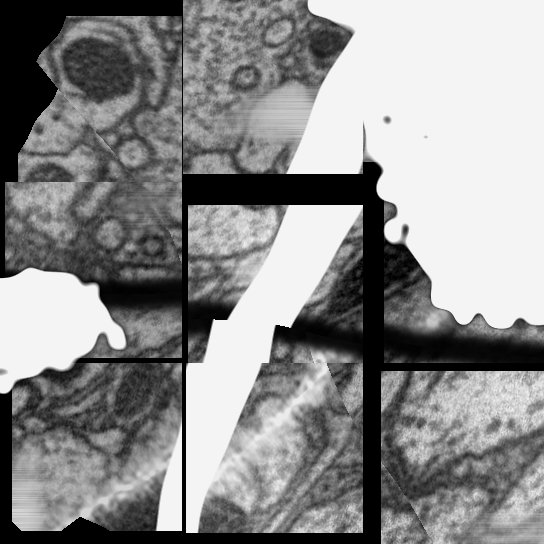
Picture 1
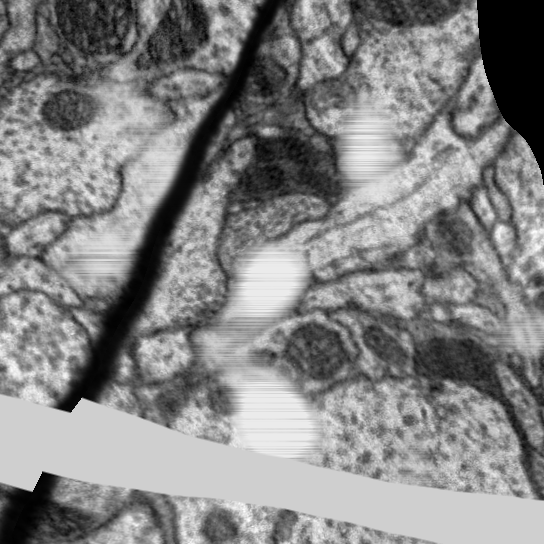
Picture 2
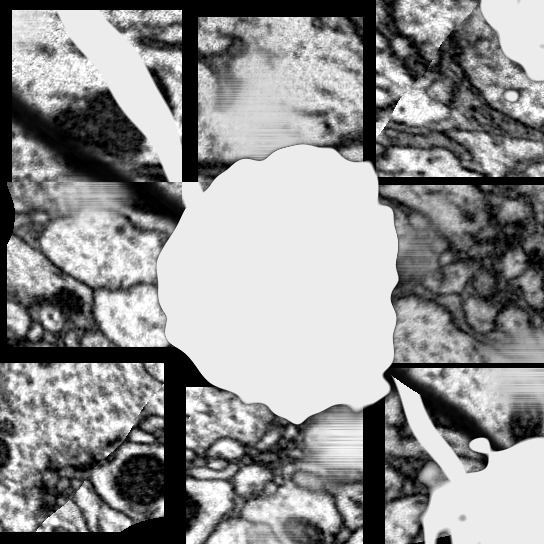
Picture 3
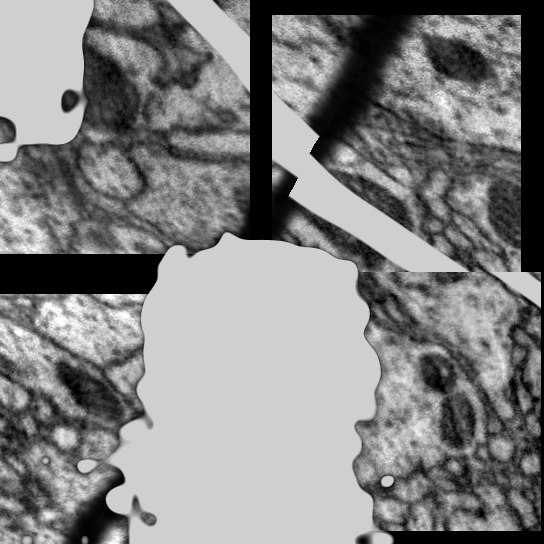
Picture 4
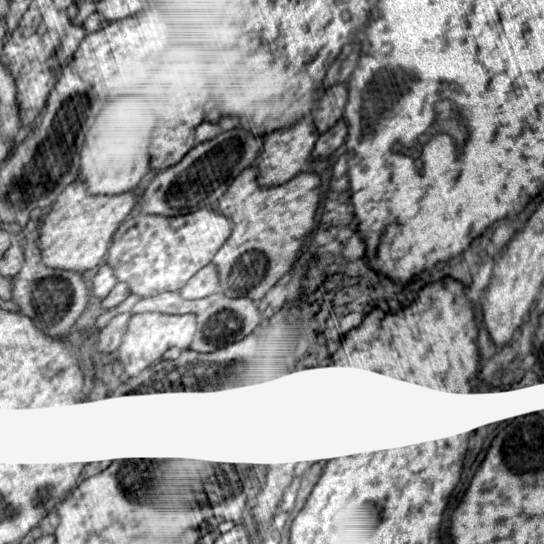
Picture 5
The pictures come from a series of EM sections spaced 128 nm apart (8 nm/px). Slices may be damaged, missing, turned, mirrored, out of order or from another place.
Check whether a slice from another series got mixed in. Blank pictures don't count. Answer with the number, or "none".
2

